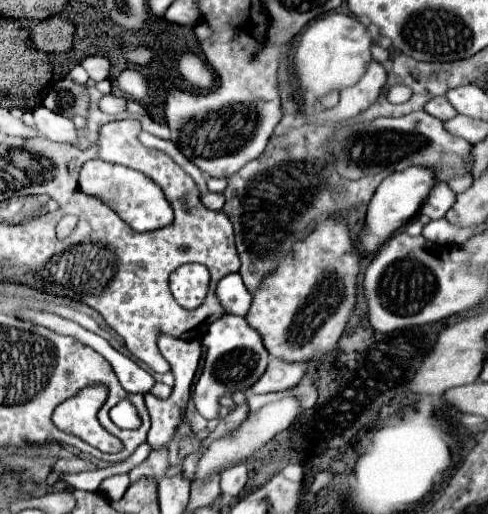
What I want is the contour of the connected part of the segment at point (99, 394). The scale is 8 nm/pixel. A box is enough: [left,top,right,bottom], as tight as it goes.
[53,383,123,453]

